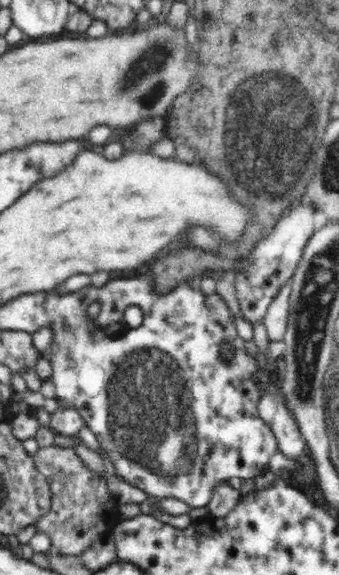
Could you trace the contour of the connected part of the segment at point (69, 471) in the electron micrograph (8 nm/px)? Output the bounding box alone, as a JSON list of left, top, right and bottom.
[34,447,120,557]

